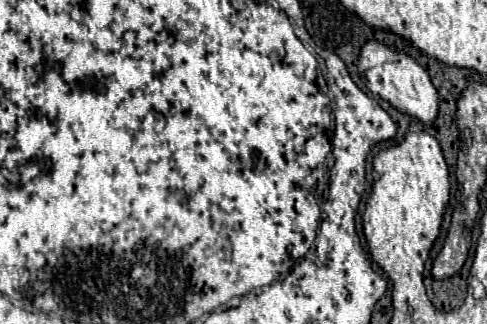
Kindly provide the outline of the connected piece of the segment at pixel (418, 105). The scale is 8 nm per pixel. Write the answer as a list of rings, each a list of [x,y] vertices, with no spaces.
[[[368,41],[360,49],[358,57],[358,71],[366,79],[366,87],[374,93],[386,99],[390,105],[394,105],[398,111],[416,117],[424,123],[432,123],[438,113],[438,91],[430,83],[430,77],[426,69],[416,63],[416,59],[404,51],[398,51],[382,41]]]

